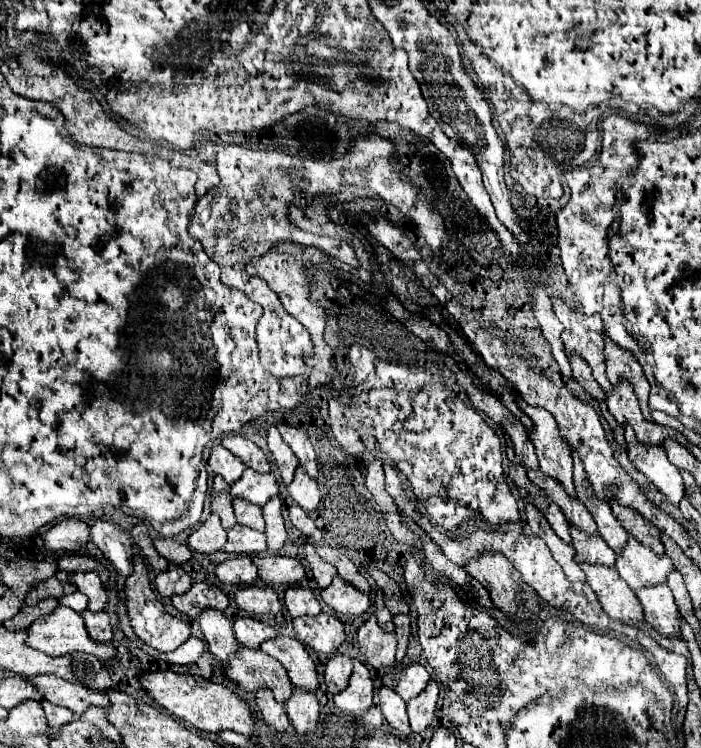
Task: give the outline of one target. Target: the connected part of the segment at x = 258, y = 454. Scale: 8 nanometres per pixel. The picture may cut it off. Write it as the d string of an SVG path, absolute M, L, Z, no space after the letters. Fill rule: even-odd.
M227 436L223 440L223 446L235 454L245 466L253 468L255 472L261 472L261 474L269 474L271 468L269 468L269 462L265 458L265 454L247 438L243 436Z

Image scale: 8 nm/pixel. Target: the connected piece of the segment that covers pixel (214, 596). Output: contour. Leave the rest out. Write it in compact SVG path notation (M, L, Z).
M193 582L193 586L179 596L171 598L171 604L189 618L199 618L205 610L213 608L223 612L229 604L225 592L219 586L207 584L207 582Z

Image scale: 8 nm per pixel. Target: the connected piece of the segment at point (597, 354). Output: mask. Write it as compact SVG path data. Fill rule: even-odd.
M553 300L553 308L557 318L563 324L563 342L565 342L565 352L581 356L593 370L595 380L601 384L603 392L611 392L609 378L605 374L605 356L603 356L603 320L601 316L583 316L579 310L573 310L565 306L565 302Z

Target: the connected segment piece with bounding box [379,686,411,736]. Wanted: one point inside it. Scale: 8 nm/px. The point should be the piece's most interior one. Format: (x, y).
(393, 708)

